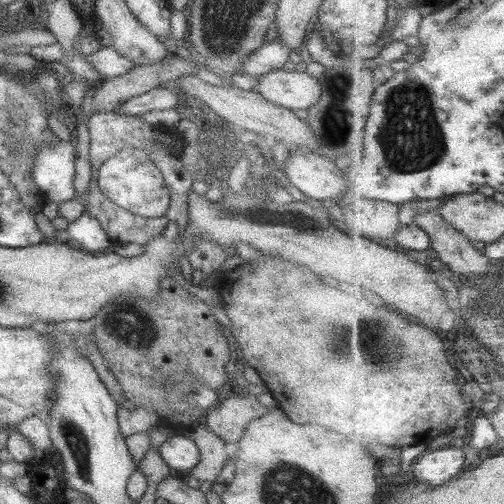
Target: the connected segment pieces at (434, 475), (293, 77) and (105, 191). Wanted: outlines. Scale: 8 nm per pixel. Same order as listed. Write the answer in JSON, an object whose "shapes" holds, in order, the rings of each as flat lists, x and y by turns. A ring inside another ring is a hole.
{"shapes":[[[445,448,433,452,423,452,413,463,414,476,425,484,441,486,449,482,455,474,463,472,463,464,467,462,465,452,457,448]],[[291,66,275,69,256,77,256,83,251,90,258,92,271,104,276,104,290,111,308,109,319,100,321,92,319,79,309,76,306,72,298,72]],[[124,148,108,158,96,172,96,183,101,194,117,208,143,218,159,218,169,206,169,189,165,186,160,170,142,150]]]}

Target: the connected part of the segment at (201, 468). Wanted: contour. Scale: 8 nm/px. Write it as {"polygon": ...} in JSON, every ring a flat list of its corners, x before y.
{"polygon":[[203,423,202,426,185,430,183,436,189,436,193,440,199,453,199,460,191,470,188,470,186,476,196,478,199,482,214,483,221,467,230,456,231,448]]}

